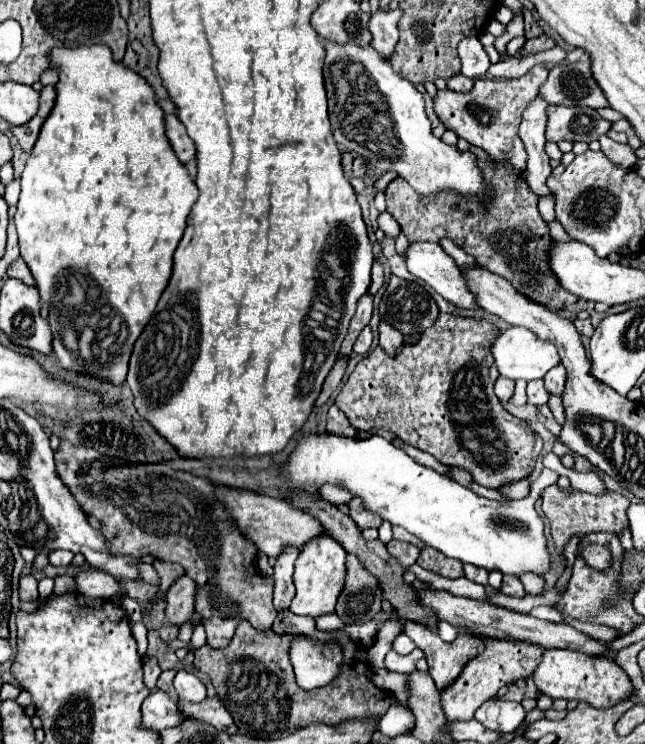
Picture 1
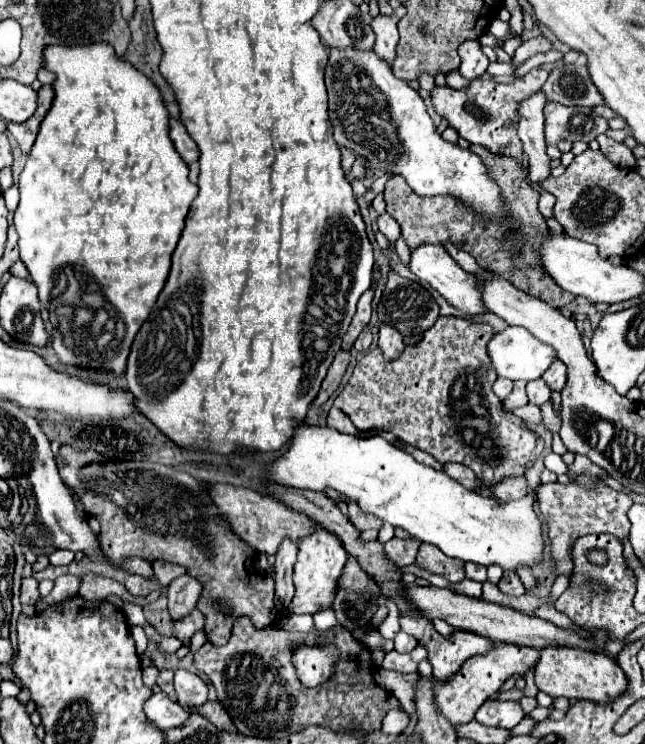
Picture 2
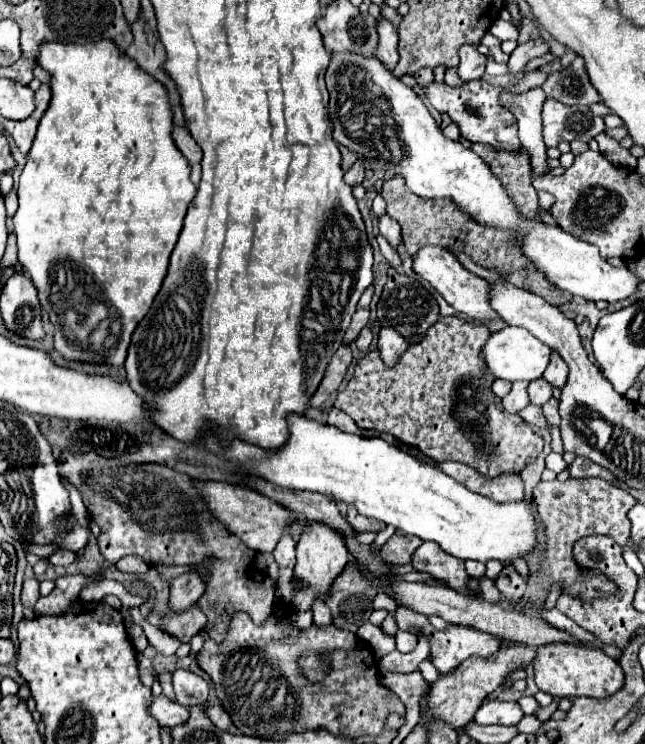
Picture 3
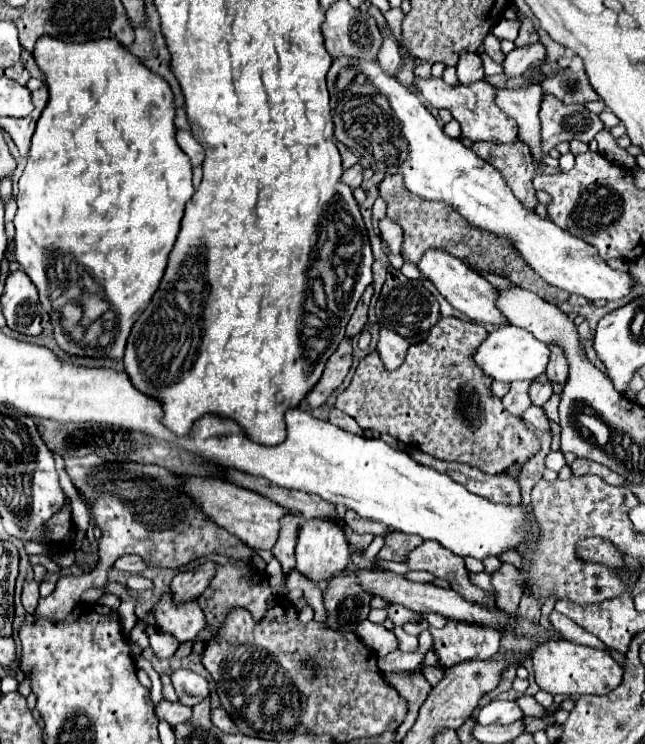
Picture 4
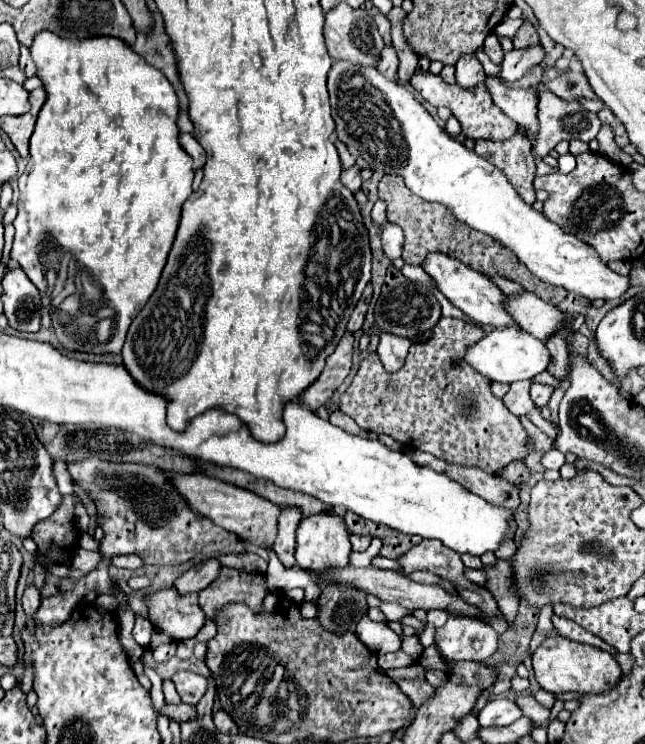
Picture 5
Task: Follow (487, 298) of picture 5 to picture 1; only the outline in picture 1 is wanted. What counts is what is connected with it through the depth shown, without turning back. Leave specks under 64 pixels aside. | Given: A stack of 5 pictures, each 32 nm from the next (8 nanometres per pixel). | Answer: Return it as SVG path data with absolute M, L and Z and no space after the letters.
M432 242L408 244L404 256L408 272L428 282L442 298L460 308L472 308L472 310L478 308L476 298L466 288L466 282L456 262L440 248L440 244Z

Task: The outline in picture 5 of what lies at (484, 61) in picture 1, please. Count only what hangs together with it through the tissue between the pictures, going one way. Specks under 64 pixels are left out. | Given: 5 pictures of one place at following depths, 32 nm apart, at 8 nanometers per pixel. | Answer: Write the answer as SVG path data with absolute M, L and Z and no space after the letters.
M464 54L460 56L458 64L456 64L456 82L462 88L472 88L478 82L484 82L486 74L482 70L482 64L478 62L478 58L474 54Z

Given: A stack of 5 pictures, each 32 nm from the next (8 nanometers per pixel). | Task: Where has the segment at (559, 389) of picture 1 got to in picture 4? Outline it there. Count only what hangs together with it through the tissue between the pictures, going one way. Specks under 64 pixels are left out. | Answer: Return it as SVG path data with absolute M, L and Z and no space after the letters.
M550 346L550 350L552 350L552 356L550 356L550 362L546 368L546 378L550 382L556 382L562 386L568 378L568 362L558 346Z

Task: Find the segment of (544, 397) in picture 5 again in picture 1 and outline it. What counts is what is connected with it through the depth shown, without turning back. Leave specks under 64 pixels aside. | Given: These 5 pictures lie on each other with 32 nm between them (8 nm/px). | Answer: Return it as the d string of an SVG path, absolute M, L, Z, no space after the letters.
M532 380L532 382L528 382L528 402L530 402L530 404L542 406L542 404L548 402L548 398L550 398L550 394L546 392L542 380Z

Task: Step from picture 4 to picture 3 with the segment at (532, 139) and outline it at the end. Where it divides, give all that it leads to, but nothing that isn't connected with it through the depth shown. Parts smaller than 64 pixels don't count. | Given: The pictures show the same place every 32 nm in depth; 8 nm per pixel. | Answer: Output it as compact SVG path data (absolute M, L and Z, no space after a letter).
M534 88L522 96L510 96L504 94L502 102L512 108L514 116L518 118L518 138L522 142L522 148L530 156L532 172L534 178L548 174L548 156L544 148L544 138L542 138L542 106L544 106L544 90Z

